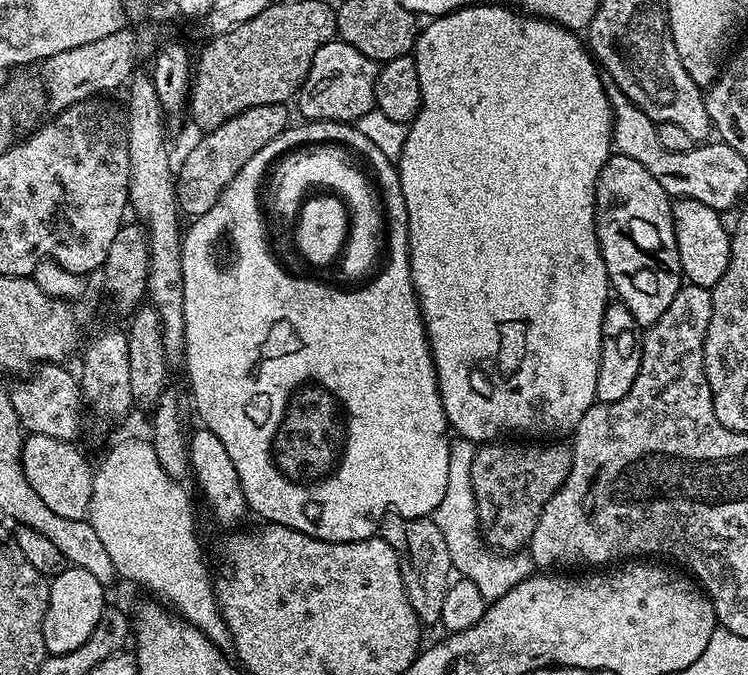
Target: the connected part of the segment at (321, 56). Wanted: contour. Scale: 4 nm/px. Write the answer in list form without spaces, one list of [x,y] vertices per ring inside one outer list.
[[[333,38],[314,54],[310,70],[295,97],[294,104],[308,120],[337,120],[344,124],[355,122],[376,107],[374,86],[380,73],[380,64],[366,58],[362,50],[354,50],[345,40]]]

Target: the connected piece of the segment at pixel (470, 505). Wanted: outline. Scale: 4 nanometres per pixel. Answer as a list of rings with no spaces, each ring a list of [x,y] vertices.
[[[453,439],[449,443],[450,478],[446,478],[446,494],[442,502],[438,502],[434,519],[438,530],[442,530],[442,538],[446,538],[446,550],[450,550],[452,567],[463,579],[474,582],[485,600],[491,602],[502,598],[518,582],[533,575],[532,557],[521,550],[511,554],[501,554],[488,547],[480,535],[480,519],[476,509],[474,490],[470,482],[470,466],[474,466],[474,454],[478,445],[472,440]]]

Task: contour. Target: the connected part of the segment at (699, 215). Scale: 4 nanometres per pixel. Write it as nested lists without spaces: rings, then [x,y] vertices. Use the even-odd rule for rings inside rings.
[[[682,198],[672,200],[672,217],[683,279],[687,283],[711,290],[718,282],[718,278],[726,274],[726,266],[730,262],[732,249],[730,232],[724,226],[721,213],[706,206],[706,202],[698,202],[694,198]]]

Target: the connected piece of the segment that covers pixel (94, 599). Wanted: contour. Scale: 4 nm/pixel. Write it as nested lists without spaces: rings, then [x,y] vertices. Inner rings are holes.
[[[65,566],[60,573],[51,577],[49,584],[52,585],[48,588],[48,600],[46,596],[40,622],[42,642],[46,642],[48,656],[70,654],[70,650],[78,650],[78,646],[90,638],[94,626],[98,626],[98,618],[102,618],[102,610],[106,607],[106,585],[98,582],[94,574],[71,566]]]

